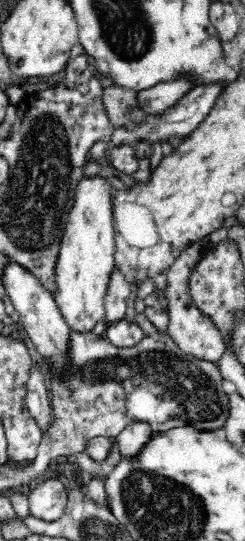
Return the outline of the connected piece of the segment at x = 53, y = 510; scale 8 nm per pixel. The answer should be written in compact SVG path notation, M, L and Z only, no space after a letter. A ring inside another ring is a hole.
M58 477L47 479L31 488L27 496L32 517L46 522L57 521L68 502L67 489Z

